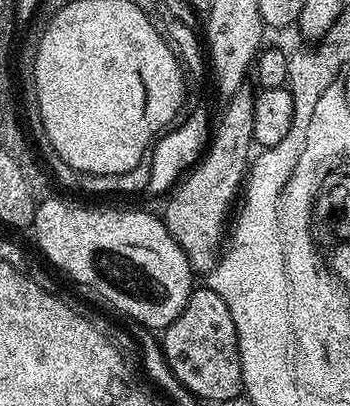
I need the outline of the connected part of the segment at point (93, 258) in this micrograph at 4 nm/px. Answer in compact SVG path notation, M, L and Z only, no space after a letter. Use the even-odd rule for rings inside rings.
M44 199L37 204L36 218L31 228L36 232L36 241L40 244L40 249L44 252L45 259L54 268L61 269L64 273L69 273L80 285L89 285L98 296L105 297L114 308L121 309L121 314L124 317L133 317L136 320L140 320L153 331L167 329L171 321L178 319L178 315L182 315L182 307L186 307L186 303L190 299L194 288L194 282L192 282L194 272L186 254L182 251L182 247L178 247L174 235L170 235L170 231L165 227L163 220L157 214L155 217L154 214L147 213L144 209L87 209L84 205L71 205L68 201L52 200Z

